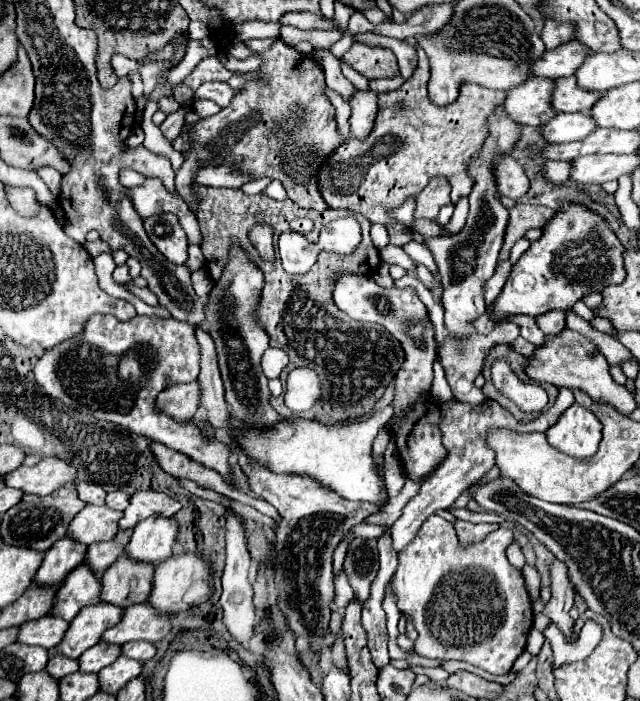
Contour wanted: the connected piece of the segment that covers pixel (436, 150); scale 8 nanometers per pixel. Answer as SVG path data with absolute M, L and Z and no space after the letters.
M418 48L418 66L414 74L394 92L386 92L378 96L378 116L376 126L372 134L366 140L342 140L340 148L330 156L326 168L330 168L330 206L332 208L344 208L352 214L362 214L370 222L380 222L390 232L390 244L404 246L412 238L408 236L406 228L398 224L396 220L386 218L388 208L402 206L408 198L416 196L432 176L446 176L452 186L452 202L456 204L460 198L468 196L472 190L472 180L466 174L466 162L472 158L472 154L478 152L480 144L486 138L486 116L492 112L492 108L506 98L506 92L500 90L488 90L476 84L464 82L460 88L458 98L448 106L434 106L428 100L426 84L430 80L430 62L428 54Z

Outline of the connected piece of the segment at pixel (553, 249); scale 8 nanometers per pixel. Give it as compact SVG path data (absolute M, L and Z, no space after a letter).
M568 202L562 204L562 208L556 212L556 216L542 228L540 240L532 242L528 252L522 256L520 262L514 264L510 278L498 296L496 304L490 306L492 318L496 322L504 320L510 314L528 314L528 316L540 316L550 310L570 310L578 300L588 296L590 292L602 292L610 284L624 282L624 246L618 240L618 236L612 232L610 224L598 216L594 210L590 210L586 204L580 202Z

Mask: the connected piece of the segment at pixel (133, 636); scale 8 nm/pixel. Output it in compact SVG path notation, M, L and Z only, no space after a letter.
M136 604L124 610L124 616L116 628L104 632L102 642L106 644L126 644L134 640L160 642L170 632L170 620L164 614L156 614L148 604Z

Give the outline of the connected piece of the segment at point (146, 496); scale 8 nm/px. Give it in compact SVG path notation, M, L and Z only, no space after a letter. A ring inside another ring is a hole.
M152 490L136 492L136 494L130 496L130 504L124 510L124 516L118 520L118 528L120 530L134 528L140 520L144 520L148 516L154 516L154 514L170 518L178 510L180 510L180 504L174 498L166 496L166 494L152 492Z

